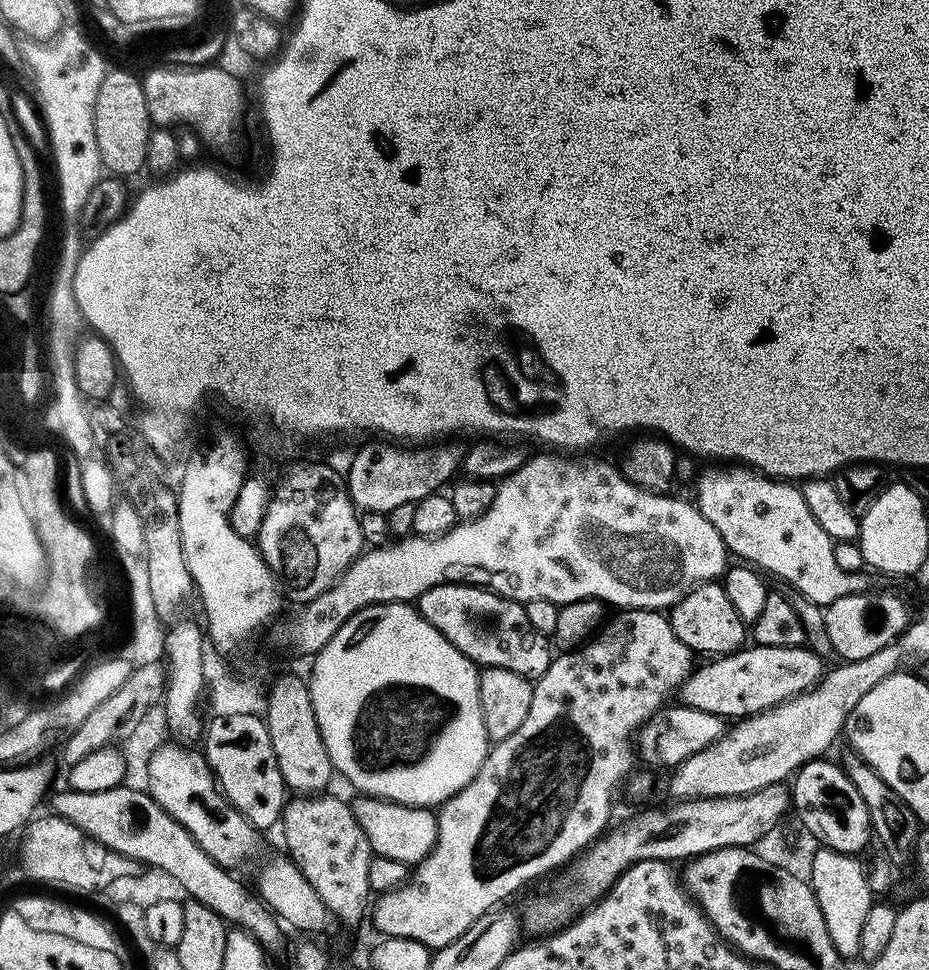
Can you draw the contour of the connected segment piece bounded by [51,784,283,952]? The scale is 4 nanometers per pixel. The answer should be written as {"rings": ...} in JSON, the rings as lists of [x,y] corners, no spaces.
{"rings":[[[121,784],[92,794],[64,788],[64,791],[53,796],[51,809],[57,815],[74,822],[88,836],[94,837],[107,848],[162,870],[176,880],[191,899],[214,910],[227,923],[237,924],[252,933],[267,951],[280,949],[283,927],[276,914],[264,904],[259,895],[251,887],[246,888],[229,869],[215,863],[194,842],[186,828],[176,819],[170,818],[147,791],[127,786]]]}

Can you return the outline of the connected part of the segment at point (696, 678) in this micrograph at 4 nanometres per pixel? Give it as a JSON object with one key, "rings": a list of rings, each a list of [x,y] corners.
{"rings":[[[756,644],[752,648],[748,647],[717,655],[701,668],[699,665],[680,685],[679,703],[723,718],[743,718],[764,712],[792,696],[810,691],[824,677],[825,657],[812,652],[807,646],[787,648]]]}

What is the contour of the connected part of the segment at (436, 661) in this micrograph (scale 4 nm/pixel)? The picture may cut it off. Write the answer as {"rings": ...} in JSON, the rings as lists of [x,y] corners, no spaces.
{"rings":[[[411,603],[371,604],[369,608],[358,610],[358,614],[351,616],[338,630],[338,634],[334,634],[334,638],[330,638],[330,642],[326,642],[326,646],[315,653],[313,660],[316,661],[312,664],[312,680],[310,678],[307,685],[313,700],[314,714],[317,716],[318,730],[321,731],[322,742],[329,752],[333,769],[339,775],[341,772],[357,788],[357,793],[416,808],[431,809],[462,791],[476,777],[490,751],[480,705],[480,672],[477,665],[463,656],[438,629],[430,626],[430,622],[426,622],[426,618]]]}

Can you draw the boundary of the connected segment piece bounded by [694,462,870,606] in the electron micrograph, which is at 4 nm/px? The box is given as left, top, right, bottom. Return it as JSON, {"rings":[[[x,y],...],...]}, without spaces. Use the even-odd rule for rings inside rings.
{"rings":[[[739,462],[712,467],[716,468],[706,469],[697,478],[694,503],[702,518],[706,518],[706,522],[710,522],[714,530],[718,530],[722,542],[733,557],[741,556],[744,559],[741,561],[755,566],[761,573],[785,580],[787,587],[796,589],[810,602],[821,606],[830,605],[851,592],[869,591],[867,571],[847,572],[837,565],[834,542],[826,534],[826,530],[818,526],[814,514],[810,514],[810,506],[806,506],[803,491],[795,483],[765,476],[763,472],[757,472]]]}

